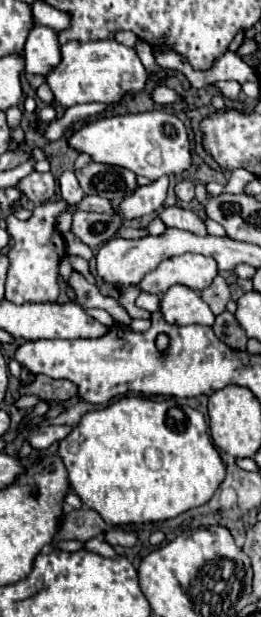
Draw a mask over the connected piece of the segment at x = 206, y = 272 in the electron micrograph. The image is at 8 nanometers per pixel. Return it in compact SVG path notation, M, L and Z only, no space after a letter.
M180 254L162 260L162 264L158 264L158 268L150 272L150 276L142 278L140 288L158 296L162 296L174 284L202 290L214 280L216 274L218 266L214 264L214 258L202 254Z

